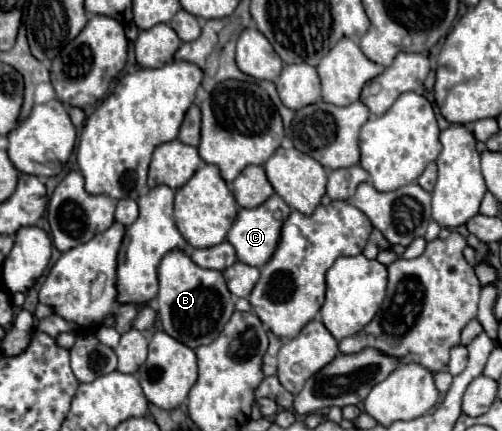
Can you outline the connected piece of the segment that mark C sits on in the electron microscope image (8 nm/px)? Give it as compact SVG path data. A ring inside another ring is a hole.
M270 196L264 204L260 204L258 208L242 208L238 212L238 218L234 220L230 232L228 232L228 242L236 248L236 256L240 262L248 264L248 266L256 266L256 268L262 268L274 254L278 242L280 242L280 230L282 230L282 224L286 222L290 214L290 206L278 196Z

